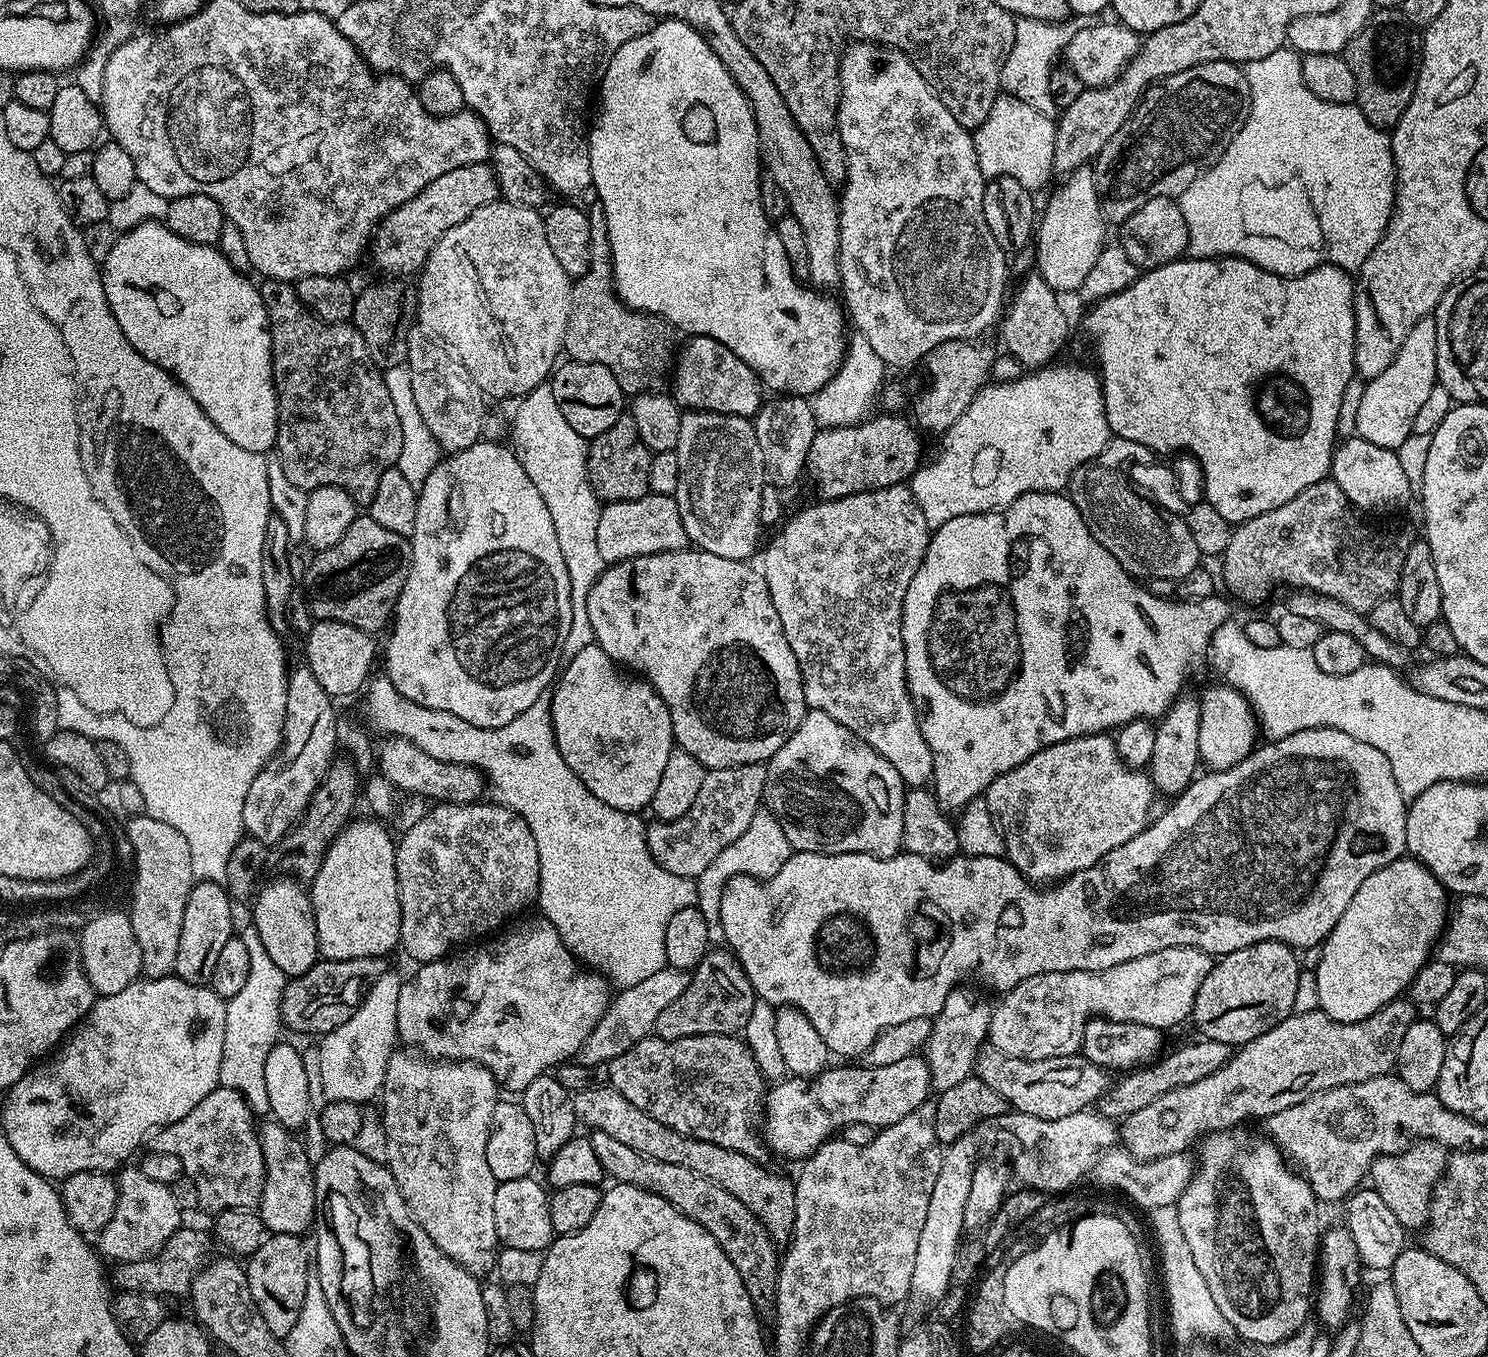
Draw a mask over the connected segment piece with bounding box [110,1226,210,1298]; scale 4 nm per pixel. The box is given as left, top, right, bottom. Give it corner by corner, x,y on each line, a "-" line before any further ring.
181,1226
154,1255
145,1260
117,1263
116,1273
111,1273
110,1280
120,1292
145,1292
161,1298
168,1298
168,1295
187,1297
192,1291
192,1279
200,1273
209,1256
207,1234

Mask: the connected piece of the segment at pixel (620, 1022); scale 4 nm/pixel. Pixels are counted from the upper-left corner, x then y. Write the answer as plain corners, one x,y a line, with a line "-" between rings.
665,967
658,970
658,974
650,974
643,982
638,982
638,986
619,989
611,997
608,1009
602,1014
598,1026
586,1038
586,1042
580,1047
578,1060
581,1064
589,1066
604,1066
609,1060
618,1058
618,1054
626,1054
630,1046
638,1042
649,1039
653,1035
658,1014
670,1006
686,990
689,973
683,968

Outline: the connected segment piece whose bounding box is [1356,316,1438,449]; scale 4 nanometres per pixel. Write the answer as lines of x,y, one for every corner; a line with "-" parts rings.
1423,316
1406,334
1406,342
1398,350
1394,362
1378,374
1378,378
1367,381
1358,410
1356,435
1374,442
1374,446
1400,448
1408,436
1413,435
1412,427
1418,410
1429,397
1430,390
1438,385
1436,359
1438,358
1438,330
1432,316

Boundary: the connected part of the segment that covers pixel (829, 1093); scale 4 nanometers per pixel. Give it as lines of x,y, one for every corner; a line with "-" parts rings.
923,1055
902,1058
894,1066
859,1066
860,1068
835,1068
829,1066
819,1076
808,1078
785,1078
773,1083
767,1089
762,1113
762,1139
769,1149
788,1160
803,1162
813,1156
822,1145
837,1135
839,1128
848,1128
851,1124
876,1124
877,1129
889,1128
902,1122
906,1114
918,1110
929,1099
928,1092
933,1091
931,1074

